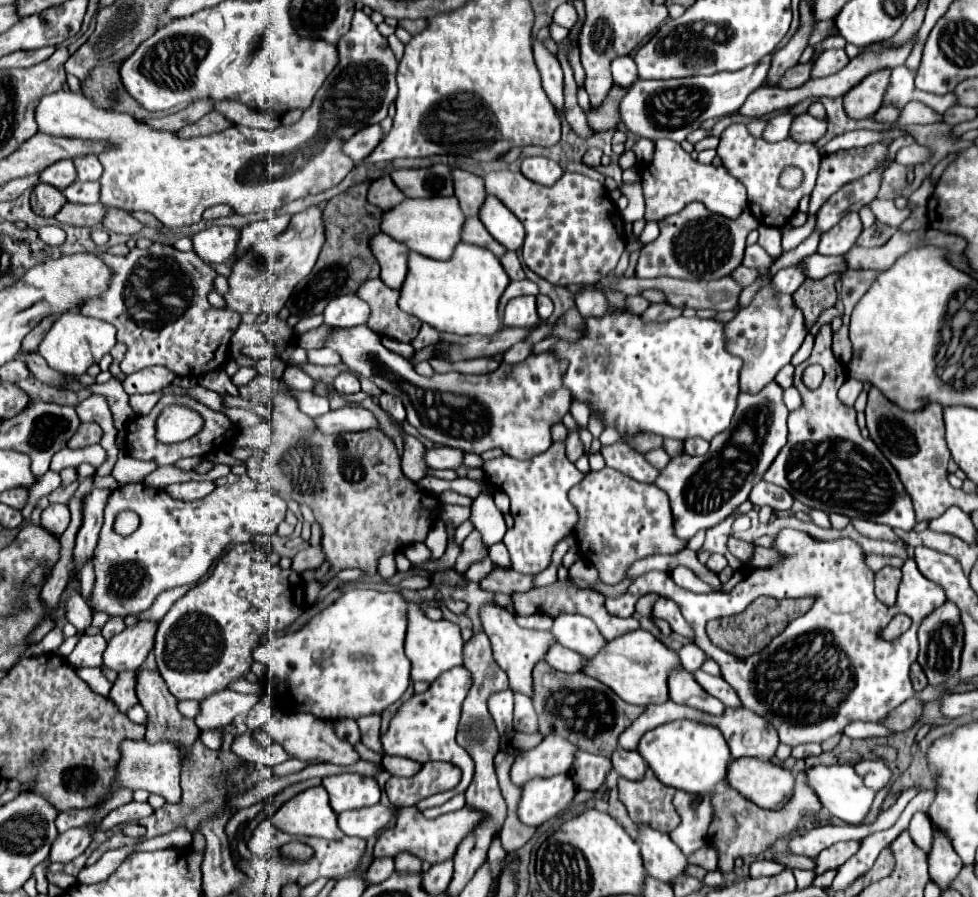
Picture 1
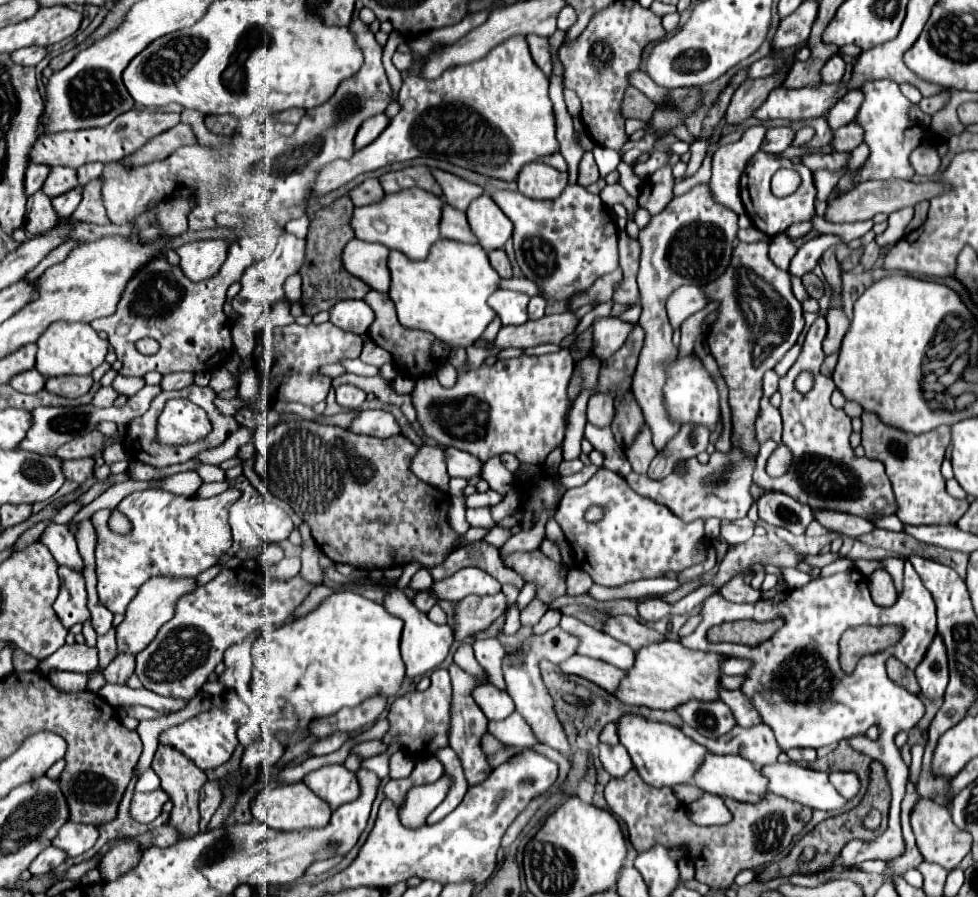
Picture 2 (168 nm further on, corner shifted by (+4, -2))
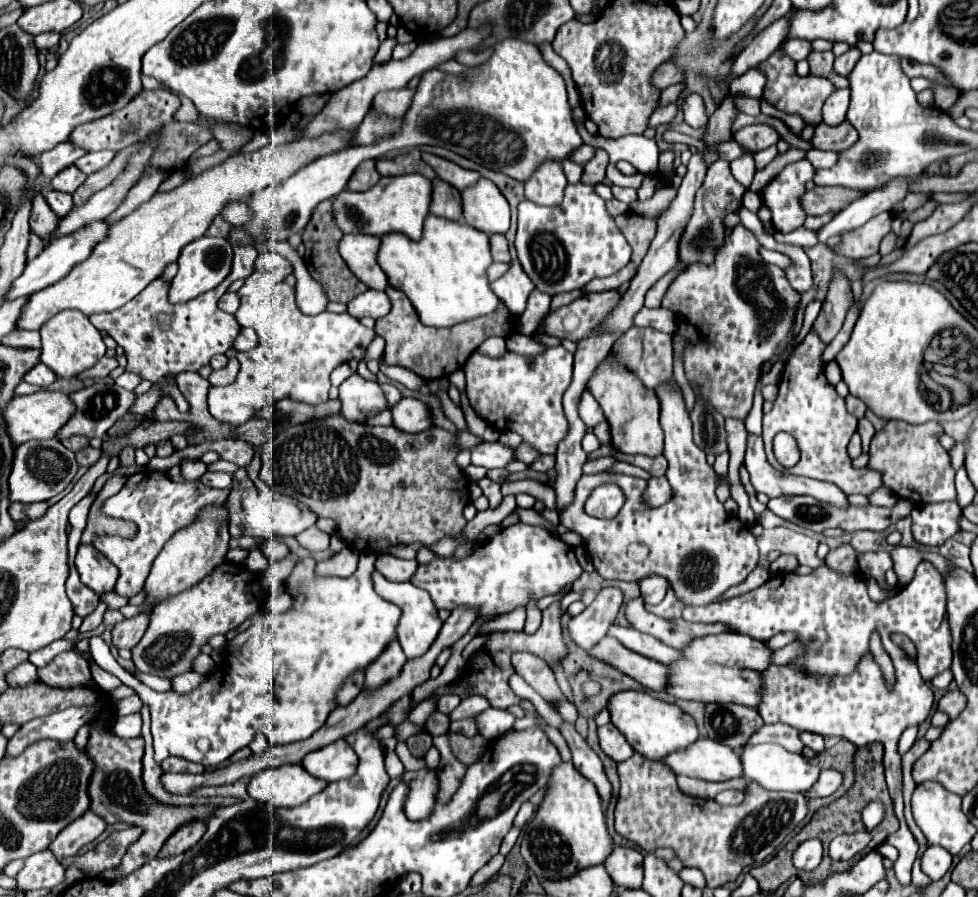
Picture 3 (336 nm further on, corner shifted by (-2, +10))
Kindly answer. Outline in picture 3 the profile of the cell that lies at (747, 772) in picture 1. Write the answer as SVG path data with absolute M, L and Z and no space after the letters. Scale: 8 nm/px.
M699 738L689 748L673 752L665 758L665 764L675 774L709 782L725 782L743 776L743 762L739 760L739 754L711 738Z

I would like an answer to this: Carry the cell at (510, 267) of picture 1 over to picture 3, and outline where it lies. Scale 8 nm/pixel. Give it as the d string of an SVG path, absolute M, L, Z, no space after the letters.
M493 234L489 238L489 242L491 242L491 254L493 254L495 262L509 262L511 260L509 244L507 244L507 238L503 234Z

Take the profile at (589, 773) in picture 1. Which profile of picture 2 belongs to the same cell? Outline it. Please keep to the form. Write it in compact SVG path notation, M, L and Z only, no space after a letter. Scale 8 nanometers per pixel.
M513 712L505 720L489 722L487 732L503 744L515 744L515 746L537 744L537 738L533 736L533 732L529 732L529 724L525 724L525 720L521 720L519 712Z

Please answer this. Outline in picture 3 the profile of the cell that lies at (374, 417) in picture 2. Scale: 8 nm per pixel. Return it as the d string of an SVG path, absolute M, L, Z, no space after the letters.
M401 398L391 406L391 416L393 426L403 432L423 432L423 428L431 428L427 406L415 398Z

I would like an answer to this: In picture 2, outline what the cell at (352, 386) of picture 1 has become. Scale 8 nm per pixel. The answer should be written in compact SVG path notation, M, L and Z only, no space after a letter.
M349 384L339 386L335 392L337 392L337 404L343 406L343 408L349 408L349 410L359 408L367 398L367 394L363 390L359 390L355 386L349 386Z

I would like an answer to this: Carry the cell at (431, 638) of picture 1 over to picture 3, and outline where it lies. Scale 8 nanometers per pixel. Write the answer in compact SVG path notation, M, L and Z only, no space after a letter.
M375 570L371 576L373 576L375 592L377 592L381 598L397 604L397 606L403 610L401 620L399 620L399 626L397 626L397 640L399 640L405 656L407 656L409 660L423 656L423 654L431 648L431 644L435 642L435 638L439 636L441 626L443 626L443 622L441 622L439 616L437 616L437 608L435 608L433 600L429 598L427 592L423 592L423 590L417 588L417 586L413 586L411 582L389 582L389 580L387 580L385 576L381 576L377 570Z

